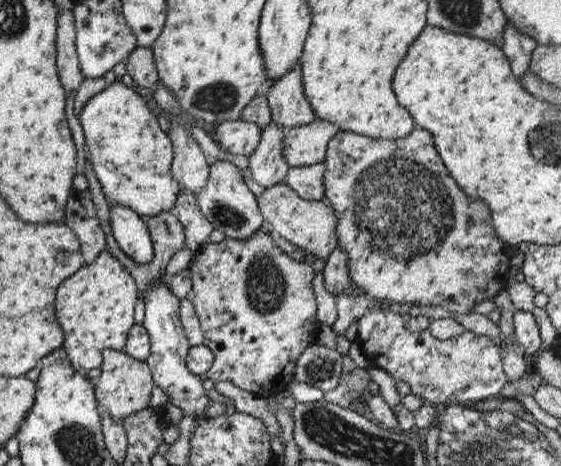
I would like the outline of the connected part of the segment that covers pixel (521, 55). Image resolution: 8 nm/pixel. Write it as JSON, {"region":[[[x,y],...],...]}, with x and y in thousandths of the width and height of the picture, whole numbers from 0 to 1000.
{"region":[[[900,52],[893,107],[909,133],[913,159],[916,159],[920,172],[927,174],[930,155],[943,144],[945,112],[952,107],[957,94],[948,82],[941,82],[938,73],[930,77],[930,73],[920,73],[920,69],[923,69],[920,60],[913,60],[909,52]]]}

